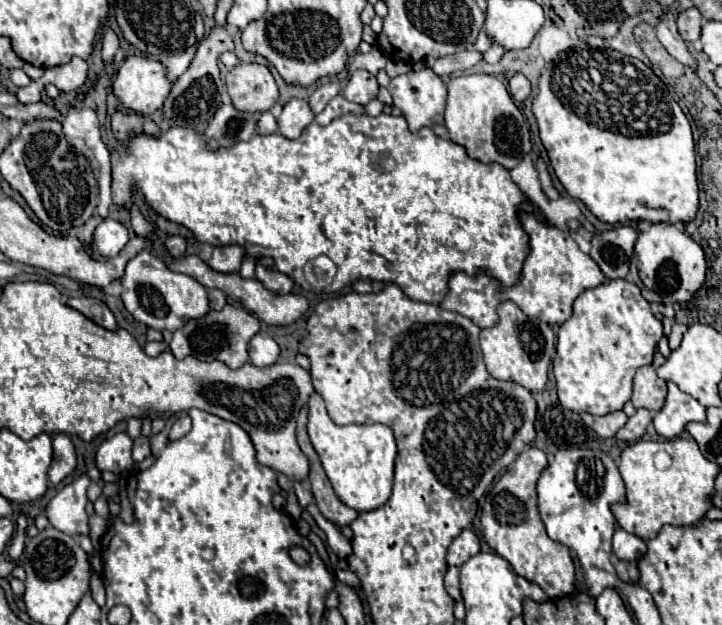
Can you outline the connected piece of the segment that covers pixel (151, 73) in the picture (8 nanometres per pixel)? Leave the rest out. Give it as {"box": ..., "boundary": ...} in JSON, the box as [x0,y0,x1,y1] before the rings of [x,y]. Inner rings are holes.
{"box":[111,56,171,116],"boundary":[[[129,56],[121,64],[121,68],[117,70],[117,76],[115,76],[115,82],[113,82],[111,90],[117,98],[119,110],[149,116],[163,106],[163,102],[165,102],[165,98],[171,90],[171,82],[165,78],[165,68],[159,60],[145,58],[145,56]]]}

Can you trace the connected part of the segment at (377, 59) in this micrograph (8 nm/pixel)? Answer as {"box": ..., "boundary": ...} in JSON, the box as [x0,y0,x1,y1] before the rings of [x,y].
{"box":[349,48,387,74],"boundary":[[[373,48],[367,54],[355,54],[355,60],[353,60],[351,68],[349,68],[349,74],[353,70],[357,70],[357,68],[363,68],[363,70],[367,70],[371,74],[377,74],[381,68],[385,68],[385,64],[387,64],[387,56],[379,48]]]}

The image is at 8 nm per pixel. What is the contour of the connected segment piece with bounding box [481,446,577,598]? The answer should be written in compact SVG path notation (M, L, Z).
M527 446L517 460L505 470L497 484L487 494L487 504L481 512L483 538L493 552L503 556L513 570L525 580L541 586L549 598L559 598L573 594L577 588L575 582L575 562L571 550L559 542L553 542L537 512L537 494L535 484L543 468L547 466L547 456L539 448Z

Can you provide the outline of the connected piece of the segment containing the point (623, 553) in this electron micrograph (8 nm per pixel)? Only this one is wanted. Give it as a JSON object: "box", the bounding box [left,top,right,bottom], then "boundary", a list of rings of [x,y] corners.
{"box":[613,526,647,562],"boundary":[[[617,526],[615,534],[613,534],[613,554],[619,560],[625,560],[625,562],[639,560],[645,556],[645,550],[647,550],[647,544],[639,536],[629,534]]]}

